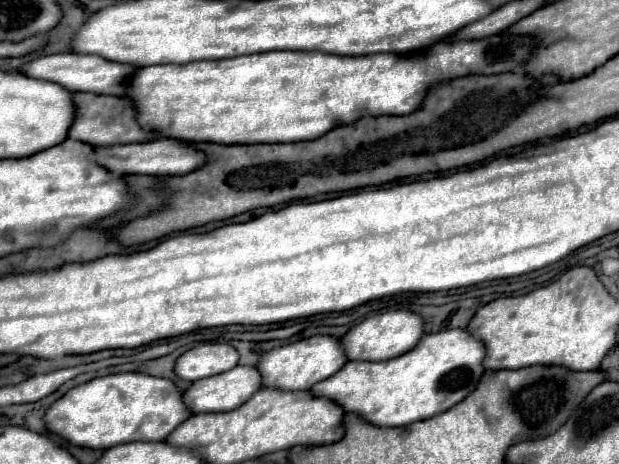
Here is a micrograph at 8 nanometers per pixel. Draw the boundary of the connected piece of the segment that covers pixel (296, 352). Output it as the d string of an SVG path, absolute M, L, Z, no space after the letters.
M314 335L308 339L300 339L294 343L288 343L284 347L276 347L268 351L260 363L260 375L262 375L262 387L278 387L286 391L304 391L316 385L318 381L324 381L326 377L338 373L342 365L348 363L348 357L344 353L344 345L340 337L332 335Z

